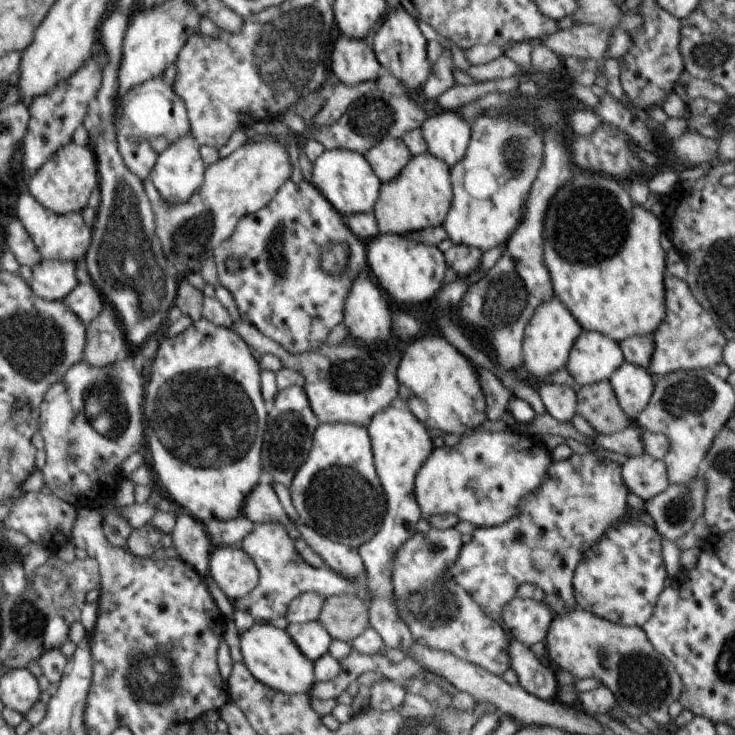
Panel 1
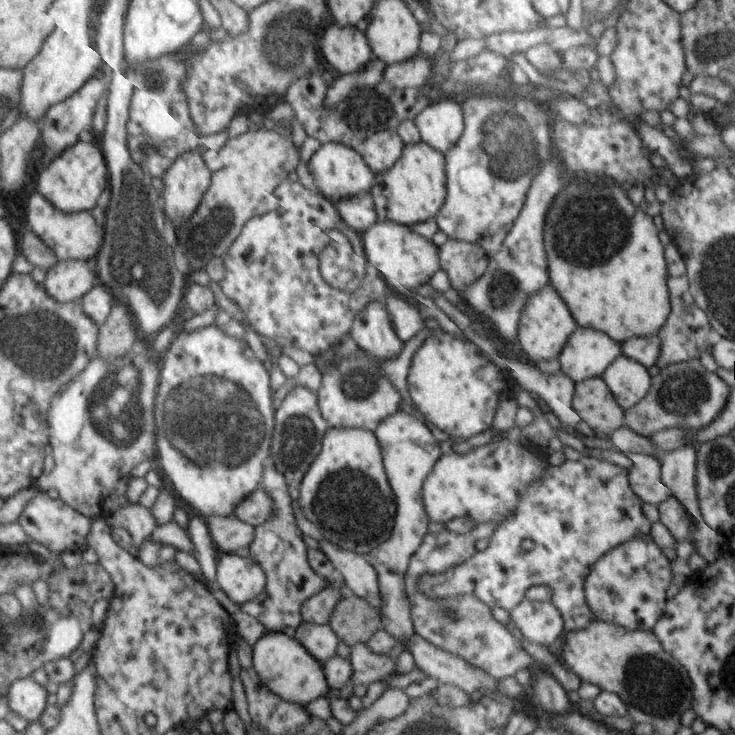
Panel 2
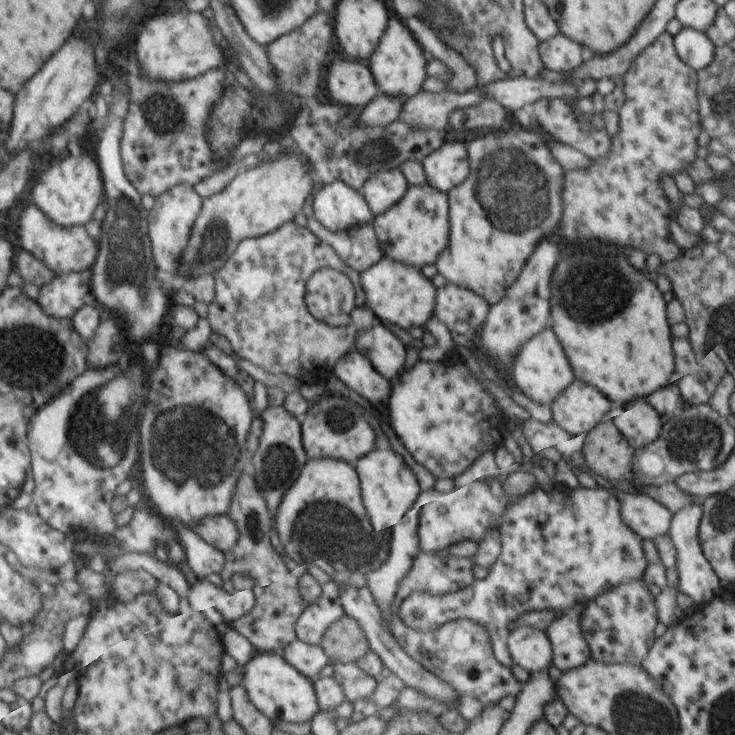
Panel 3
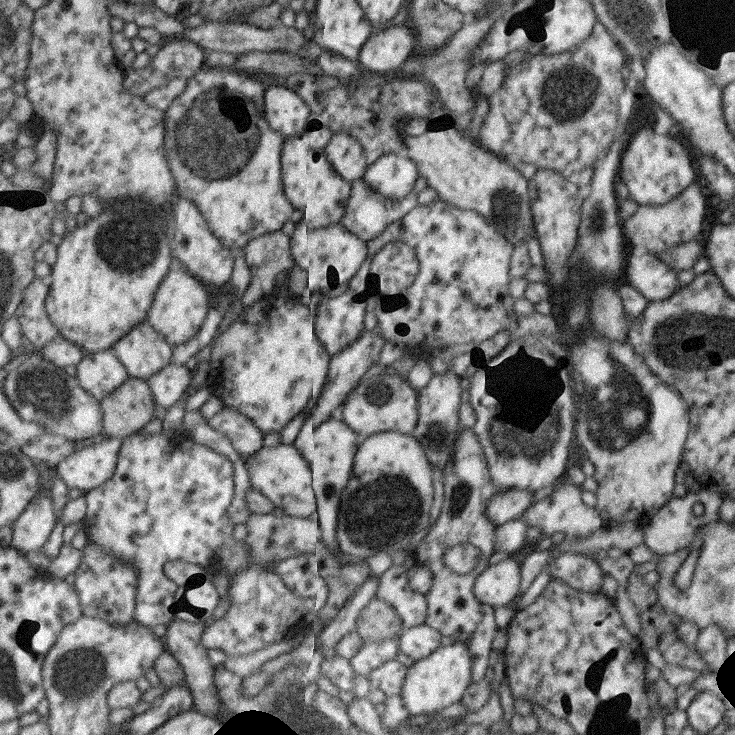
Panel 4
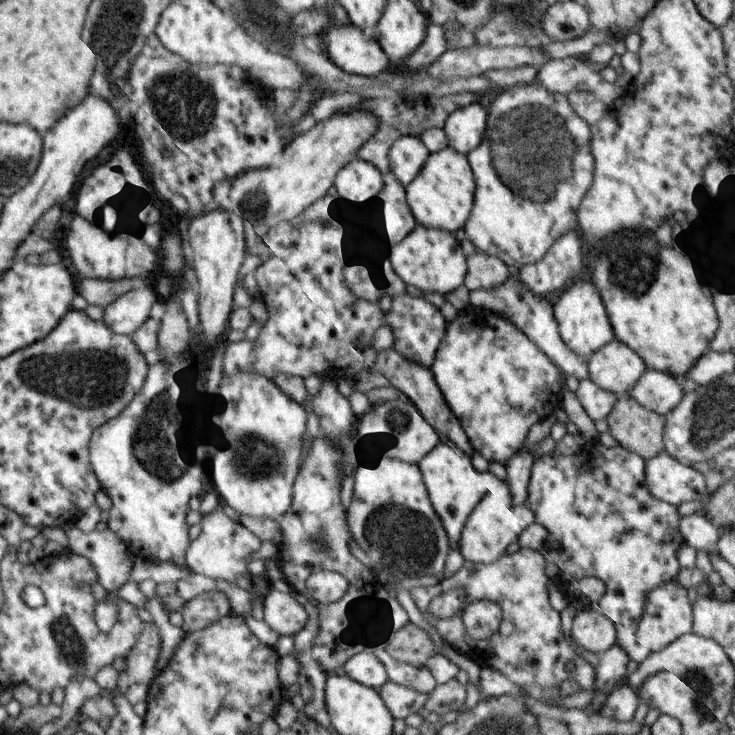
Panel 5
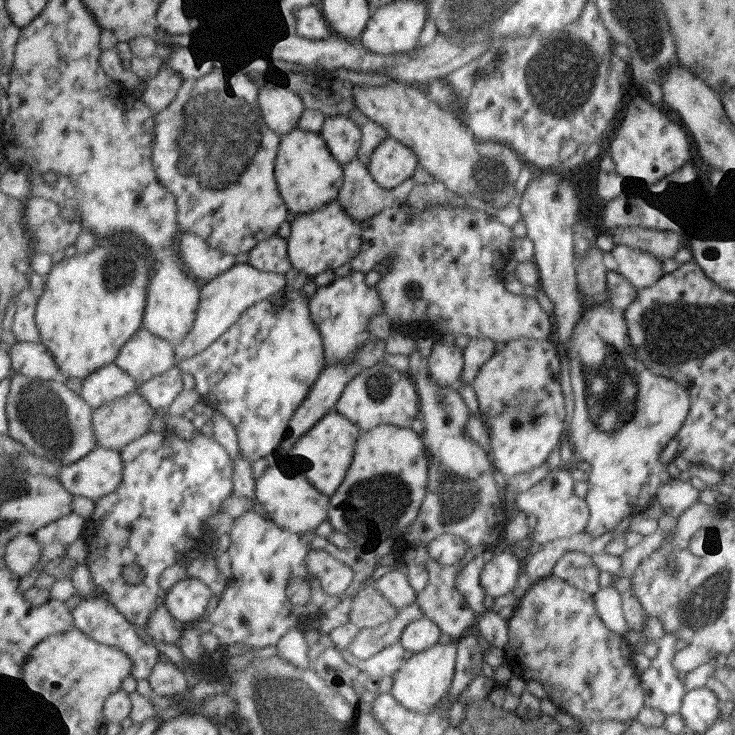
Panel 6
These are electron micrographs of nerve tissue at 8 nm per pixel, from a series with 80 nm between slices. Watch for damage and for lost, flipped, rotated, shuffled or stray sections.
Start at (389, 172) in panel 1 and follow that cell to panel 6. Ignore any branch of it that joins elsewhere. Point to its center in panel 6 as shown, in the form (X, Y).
(342, 139)

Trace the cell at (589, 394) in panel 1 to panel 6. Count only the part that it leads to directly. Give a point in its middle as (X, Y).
(116, 425)

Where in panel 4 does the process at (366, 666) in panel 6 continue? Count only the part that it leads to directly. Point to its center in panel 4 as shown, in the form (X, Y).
(388, 678)

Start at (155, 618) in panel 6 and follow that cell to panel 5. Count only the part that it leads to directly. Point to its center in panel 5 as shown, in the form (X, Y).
(611, 668)

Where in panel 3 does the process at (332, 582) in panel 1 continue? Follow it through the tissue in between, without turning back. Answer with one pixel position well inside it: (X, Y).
(270, 626)

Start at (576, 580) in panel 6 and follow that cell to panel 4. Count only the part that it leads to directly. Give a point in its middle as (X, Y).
(571, 569)

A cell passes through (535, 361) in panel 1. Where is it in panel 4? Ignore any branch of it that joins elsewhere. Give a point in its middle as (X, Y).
(181, 305)

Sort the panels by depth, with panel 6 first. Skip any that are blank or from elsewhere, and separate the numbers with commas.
6, 5, 4, 3, 2, 1

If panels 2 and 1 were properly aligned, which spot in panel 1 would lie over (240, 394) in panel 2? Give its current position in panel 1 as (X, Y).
(234, 389)

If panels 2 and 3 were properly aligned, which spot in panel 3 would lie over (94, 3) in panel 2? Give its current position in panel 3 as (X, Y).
(104, 34)

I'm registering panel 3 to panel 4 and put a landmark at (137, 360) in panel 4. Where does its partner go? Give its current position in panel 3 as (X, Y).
(585, 417)

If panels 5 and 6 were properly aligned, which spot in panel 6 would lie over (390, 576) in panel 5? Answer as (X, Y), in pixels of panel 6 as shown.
(392, 541)

